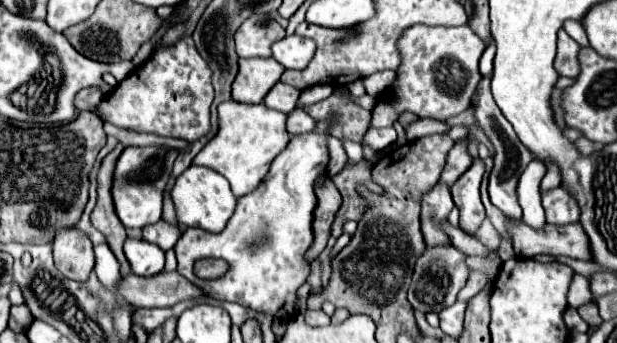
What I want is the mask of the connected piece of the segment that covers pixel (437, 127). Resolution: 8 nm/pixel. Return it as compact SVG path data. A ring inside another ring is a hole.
M417 119L413 123L409 123L405 127L405 135L407 135L407 141L413 141L413 139L419 139L423 135L435 135L435 133L445 133L449 131L449 127L443 123L443 121L437 121L437 119Z

